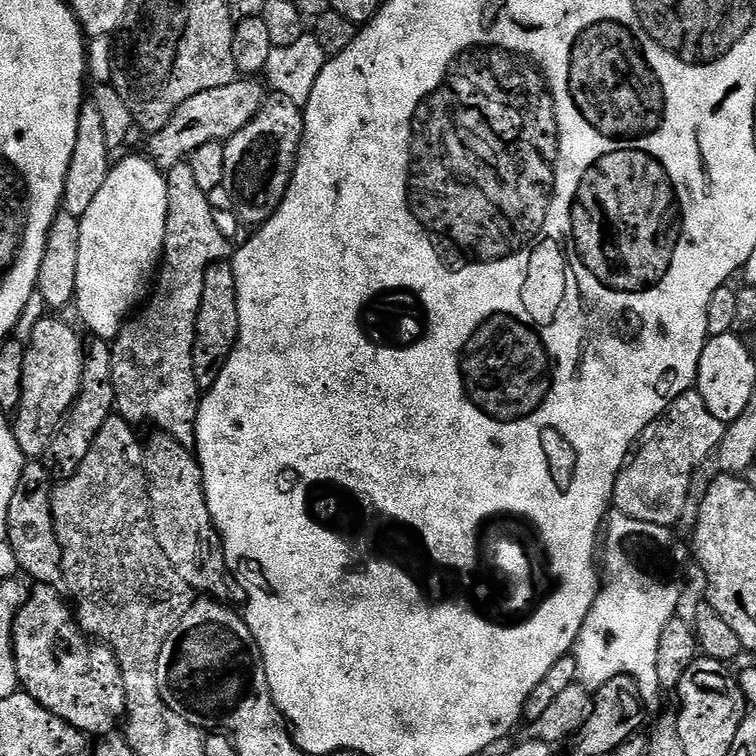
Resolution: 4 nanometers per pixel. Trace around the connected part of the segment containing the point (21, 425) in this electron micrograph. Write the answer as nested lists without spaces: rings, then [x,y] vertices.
[[[45,318],[38,322],[38,326],[34,326],[34,334],[27,337],[22,398],[20,407],[14,412],[16,441],[25,457],[40,458],[47,453],[80,393],[86,344],[83,339],[80,341],[80,336],[75,331],[77,329],[73,325],[61,318]]]

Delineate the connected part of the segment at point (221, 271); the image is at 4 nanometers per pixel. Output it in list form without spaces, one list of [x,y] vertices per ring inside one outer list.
[[[220,260],[206,270],[206,283],[202,285],[202,306],[198,310],[198,322],[194,334],[194,378],[202,390],[210,389],[218,382],[218,374],[226,366],[238,338],[238,286],[234,282],[234,270],[228,260]]]

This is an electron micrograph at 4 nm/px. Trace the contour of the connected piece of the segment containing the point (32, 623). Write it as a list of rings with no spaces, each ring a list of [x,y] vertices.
[[[33,583],[28,600],[22,610],[16,614],[12,645],[16,658],[16,669],[20,679],[20,688],[34,697],[50,714],[65,720],[70,726],[92,738],[99,738],[115,729],[116,719],[125,715],[128,695],[124,689],[124,675],[116,655],[106,644],[93,642],[80,629],[80,622],[71,603],[63,600],[61,589],[45,584]]]

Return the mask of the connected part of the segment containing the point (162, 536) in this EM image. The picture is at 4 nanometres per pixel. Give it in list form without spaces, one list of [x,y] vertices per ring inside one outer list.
[[[153,431],[151,435],[144,444],[144,473],[148,476],[148,497],[158,546],[166,550],[170,566],[182,574],[182,582],[189,584],[193,593],[221,602],[243,601],[244,591],[226,562],[224,543],[206,502],[204,475],[195,451],[165,432]]]

